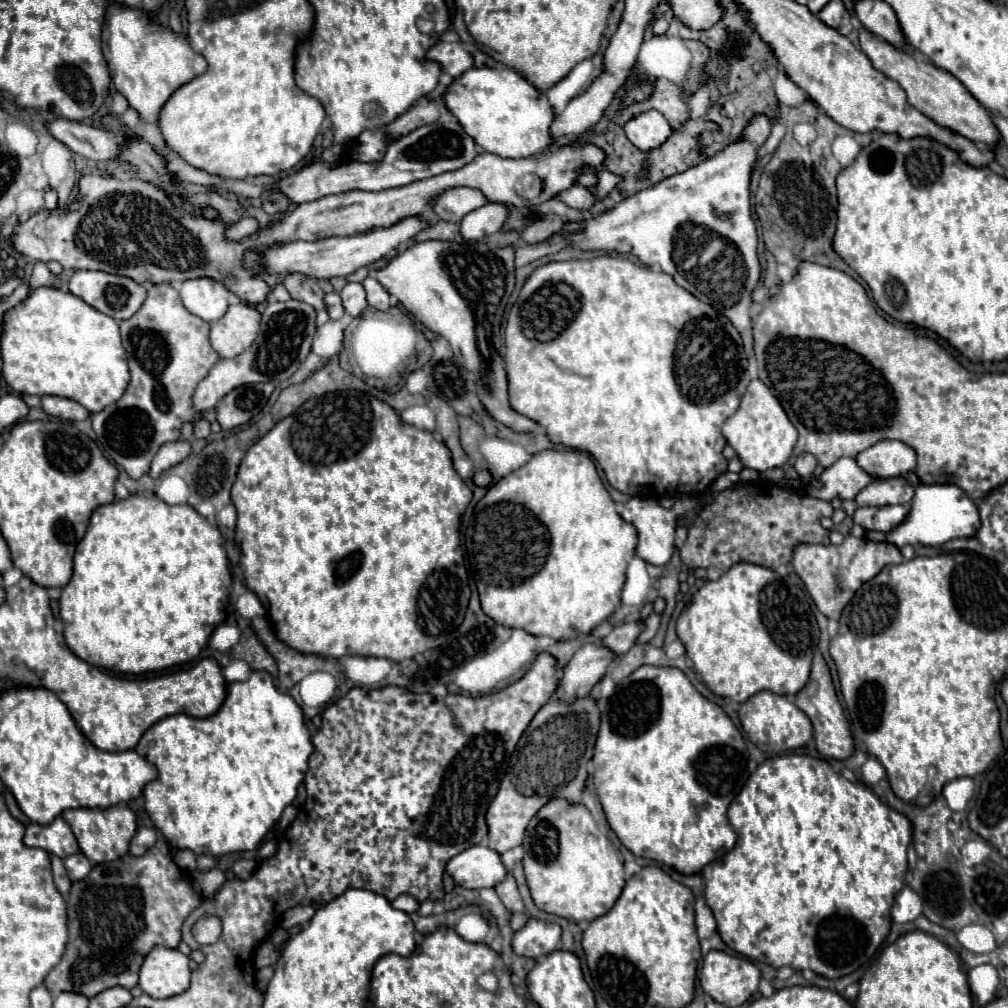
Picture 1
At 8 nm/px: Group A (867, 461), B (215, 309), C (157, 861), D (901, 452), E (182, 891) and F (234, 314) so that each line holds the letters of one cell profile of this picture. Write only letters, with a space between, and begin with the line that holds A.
A D
B
C E
F

